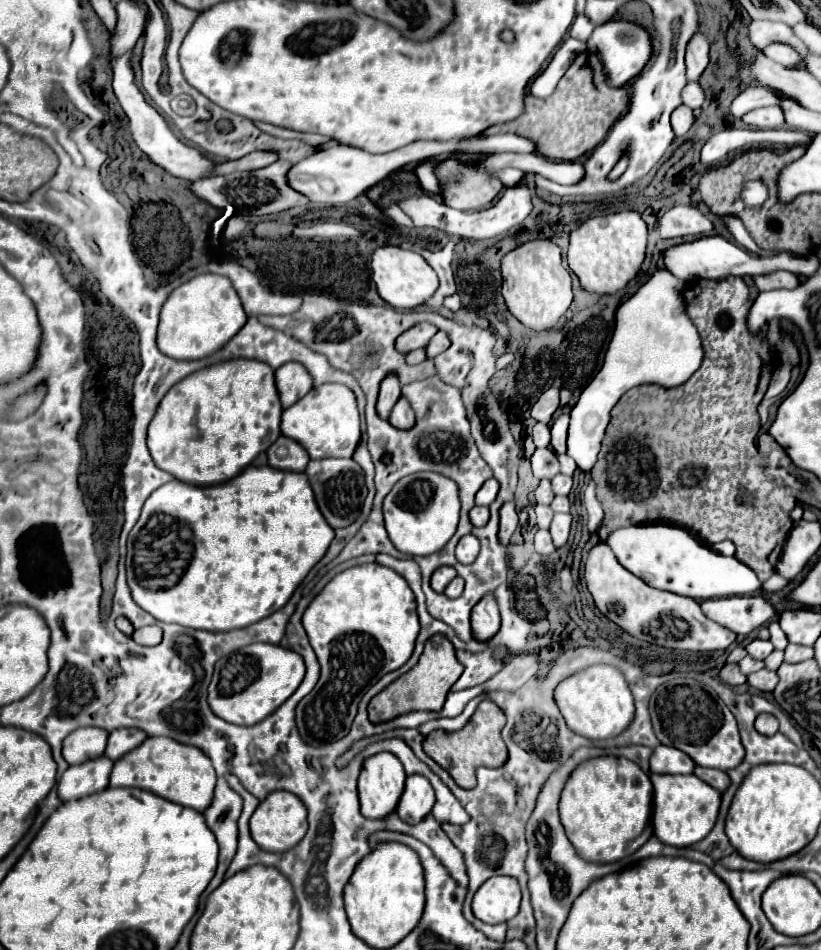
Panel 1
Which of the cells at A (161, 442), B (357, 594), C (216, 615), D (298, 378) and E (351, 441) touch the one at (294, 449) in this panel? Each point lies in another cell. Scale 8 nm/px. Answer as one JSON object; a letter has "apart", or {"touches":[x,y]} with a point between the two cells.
{"A":{"touches":[273,442]},"B":"apart","C":{"touches":[283,469]},"D":"apart","E":{"touches":[297,442]}}

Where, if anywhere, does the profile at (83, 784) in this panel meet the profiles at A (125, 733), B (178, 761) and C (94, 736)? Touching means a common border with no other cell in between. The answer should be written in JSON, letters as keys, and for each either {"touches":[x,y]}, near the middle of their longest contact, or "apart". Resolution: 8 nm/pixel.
{"A":{"touches":[108,757]},"B":{"touches":[110,773]},"C":{"touches":[87,760]}}

